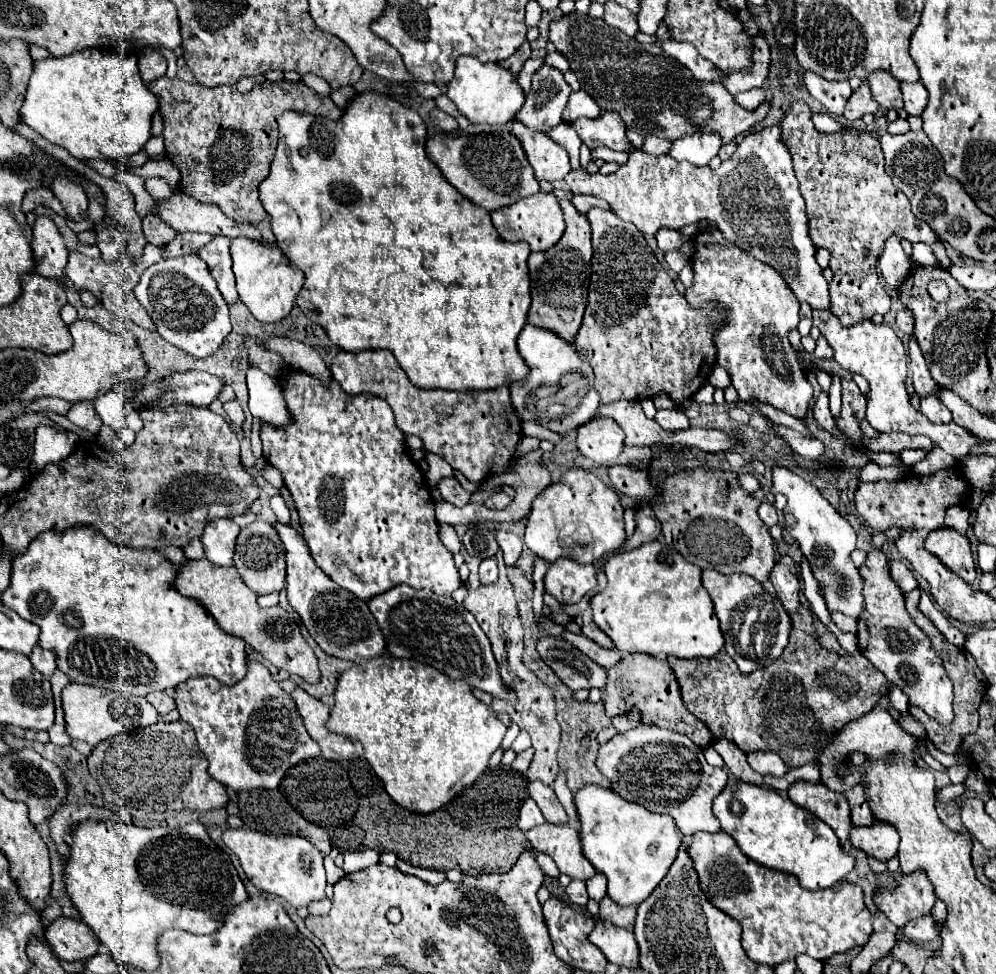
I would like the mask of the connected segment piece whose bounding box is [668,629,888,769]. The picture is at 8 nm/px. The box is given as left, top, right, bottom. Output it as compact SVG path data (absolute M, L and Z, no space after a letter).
M800 629L792 631L792 641L780 655L780 661L774 661L772 665L750 675L740 673L736 669L736 663L724 653L724 649L710 659L668 657L668 663L672 665L674 675L682 687L684 705L690 713L710 725L714 737L726 737L734 741L744 753L776 751L790 769L800 767L804 763L814 763L816 753L824 749L832 733L840 731L848 721L856 721L866 715L888 691L886 677L860 651L850 657L832 653L824 649L812 635Z

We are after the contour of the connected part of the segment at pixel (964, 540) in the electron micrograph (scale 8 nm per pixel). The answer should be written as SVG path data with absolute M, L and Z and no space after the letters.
M934 529L928 533L924 547L928 553L938 557L944 567L960 575L966 583L974 581L976 565L972 557L970 539L966 535L960 535L952 529Z

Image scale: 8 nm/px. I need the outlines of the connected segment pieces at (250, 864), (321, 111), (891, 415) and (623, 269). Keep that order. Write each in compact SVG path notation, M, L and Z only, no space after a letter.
M226 829L222 839L236 853L246 877L252 881L252 885L256 889L278 895L284 901L288 901L292 907L306 907L308 903L320 901L320 899L326 897L326 893L324 893L324 889L326 889L326 873L324 873L324 865L322 865L324 855L308 839L296 837L296 835L256 833L256 831L250 831L250 829Z
M160 77L148 85L158 97L158 111L164 119L162 135L166 155L182 173L180 191L198 201L218 205L226 217L238 223L256 225L268 217L258 199L258 185L270 173L278 143L278 117L294 109L336 121L342 109L338 109L330 97L314 93L304 83L264 81L246 95L230 85L214 87L210 89L210 107L198 107L202 105L202 91L198 87L200 85L188 85L168 77Z
M812 309L814 325L822 331L828 345L834 349L834 359L848 371L862 373L864 379L870 385L868 391L868 409L866 409L866 421L878 431L878 433L908 433L908 435L926 435L930 437L942 451L950 453L956 459L964 459L972 445L980 443L976 437L968 437L964 429L956 427L954 423L946 425L932 425L918 409L912 407L908 391L906 391L906 351L898 335L892 327L886 323L874 325L870 319L856 323L852 327L842 327L836 317L832 317L826 309Z
M590 209L586 219L592 227L592 281L590 295L584 313L582 327L576 335L576 349L588 361L594 371L594 389L602 403L620 399L642 401L666 393L680 409L706 381L716 365L714 333L728 323L728 317L716 301L708 301L704 307L694 309L682 293L676 291L674 281L658 263L654 251L648 247L644 235L632 223L620 221L608 209Z

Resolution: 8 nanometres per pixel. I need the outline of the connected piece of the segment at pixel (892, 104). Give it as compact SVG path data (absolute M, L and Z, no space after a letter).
M876 71L876 73L870 73L866 81L868 81L868 85L870 85L872 97L876 97L876 101L880 103L880 107L902 111L900 85L898 85L898 81L896 81L890 73Z

